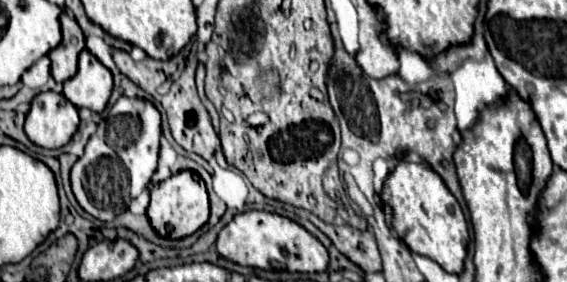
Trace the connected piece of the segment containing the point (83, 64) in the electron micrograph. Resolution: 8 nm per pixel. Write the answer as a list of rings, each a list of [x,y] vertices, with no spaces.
[[[84,49],[80,53],[78,73],[64,83],[62,93],[78,109],[86,107],[100,113],[112,93],[112,75],[88,49]]]

